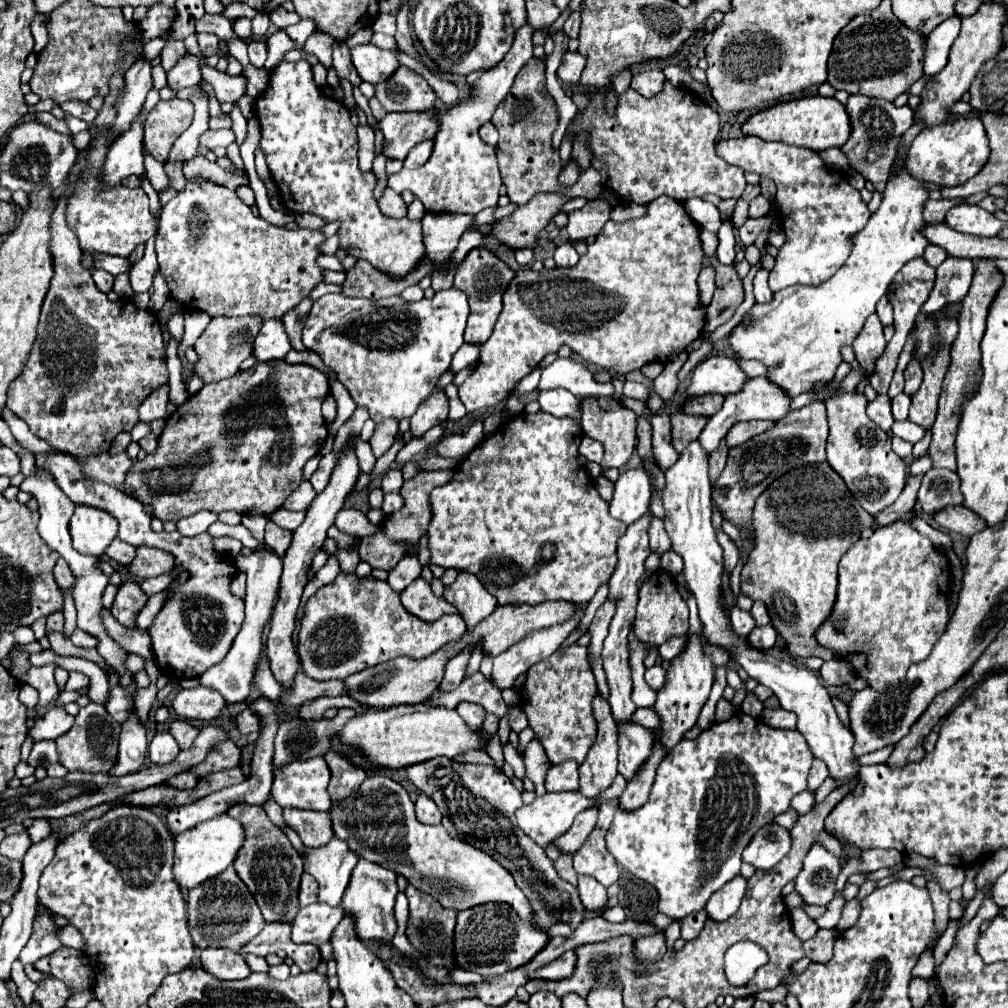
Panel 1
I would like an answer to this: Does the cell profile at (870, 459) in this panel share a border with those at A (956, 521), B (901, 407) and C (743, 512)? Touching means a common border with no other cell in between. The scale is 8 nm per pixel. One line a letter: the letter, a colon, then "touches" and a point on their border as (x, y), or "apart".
A: apart
B: apart
C: touches (828, 431)

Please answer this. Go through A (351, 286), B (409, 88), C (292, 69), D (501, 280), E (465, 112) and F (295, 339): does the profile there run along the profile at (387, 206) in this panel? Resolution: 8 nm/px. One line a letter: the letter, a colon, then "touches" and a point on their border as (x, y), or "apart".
A: apart
B: apart
C: touches (387, 216)
D: apart
E: touches (394, 190)
F: apart

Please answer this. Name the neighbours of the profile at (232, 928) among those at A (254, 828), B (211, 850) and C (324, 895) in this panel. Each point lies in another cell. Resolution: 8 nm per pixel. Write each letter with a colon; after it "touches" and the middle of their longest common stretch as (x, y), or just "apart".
A: touches (250, 892)
B: touches (209, 878)
C: apart

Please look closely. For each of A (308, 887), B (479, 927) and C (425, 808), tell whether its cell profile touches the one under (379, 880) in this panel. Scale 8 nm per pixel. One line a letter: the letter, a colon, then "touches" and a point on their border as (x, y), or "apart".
A: apart
B: apart
C: apart

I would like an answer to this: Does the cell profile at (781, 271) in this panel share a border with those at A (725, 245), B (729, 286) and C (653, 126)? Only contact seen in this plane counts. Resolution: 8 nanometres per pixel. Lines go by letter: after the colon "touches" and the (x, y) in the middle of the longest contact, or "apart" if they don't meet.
A: apart
B: apart
C: touches (724, 159)

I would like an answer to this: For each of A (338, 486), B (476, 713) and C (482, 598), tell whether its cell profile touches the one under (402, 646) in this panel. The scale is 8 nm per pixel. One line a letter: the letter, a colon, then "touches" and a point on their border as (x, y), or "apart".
A: touches (299, 659)
B: apart
C: touches (464, 621)

